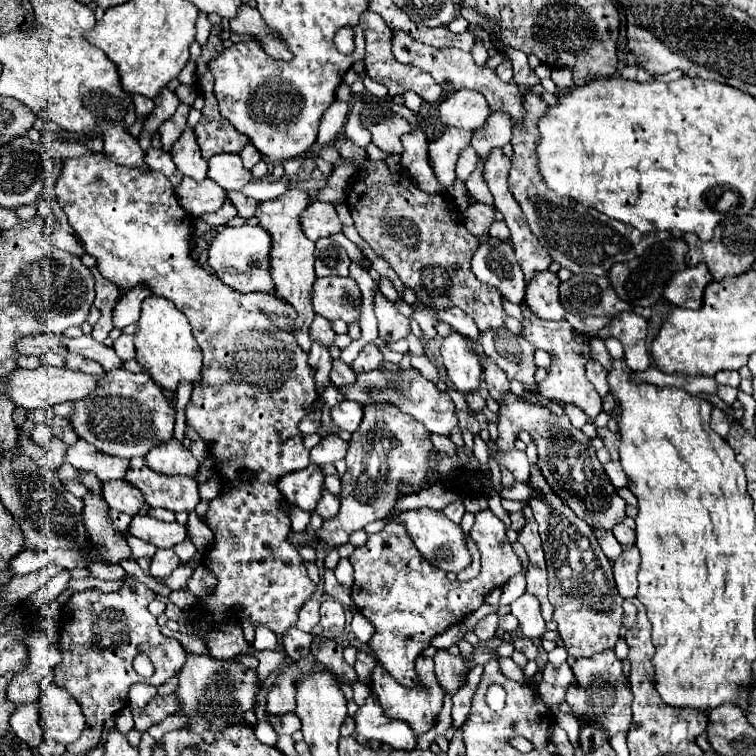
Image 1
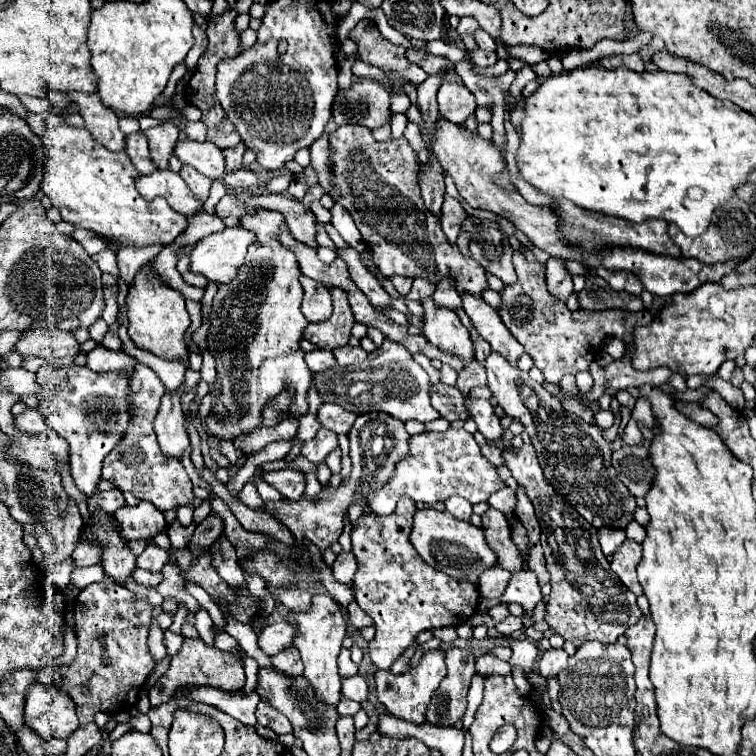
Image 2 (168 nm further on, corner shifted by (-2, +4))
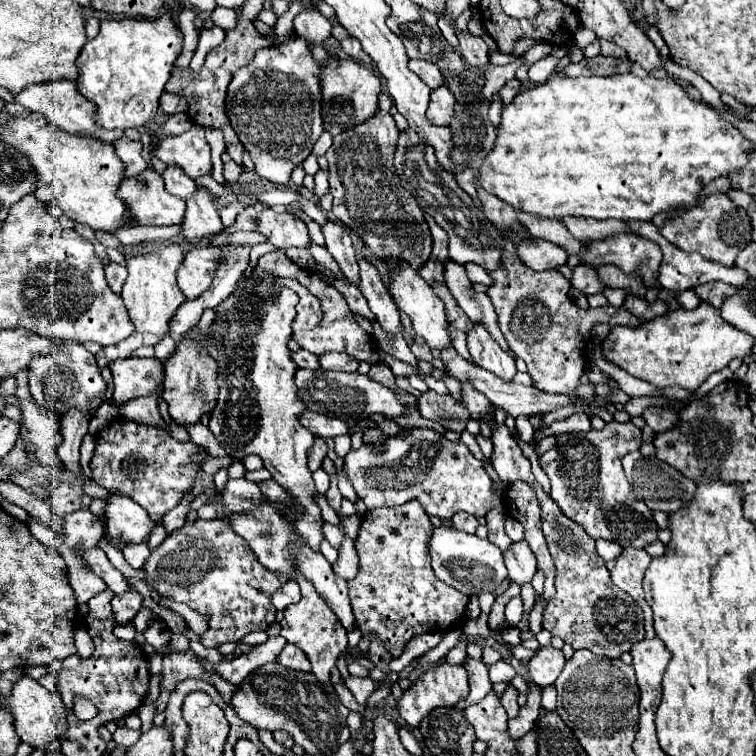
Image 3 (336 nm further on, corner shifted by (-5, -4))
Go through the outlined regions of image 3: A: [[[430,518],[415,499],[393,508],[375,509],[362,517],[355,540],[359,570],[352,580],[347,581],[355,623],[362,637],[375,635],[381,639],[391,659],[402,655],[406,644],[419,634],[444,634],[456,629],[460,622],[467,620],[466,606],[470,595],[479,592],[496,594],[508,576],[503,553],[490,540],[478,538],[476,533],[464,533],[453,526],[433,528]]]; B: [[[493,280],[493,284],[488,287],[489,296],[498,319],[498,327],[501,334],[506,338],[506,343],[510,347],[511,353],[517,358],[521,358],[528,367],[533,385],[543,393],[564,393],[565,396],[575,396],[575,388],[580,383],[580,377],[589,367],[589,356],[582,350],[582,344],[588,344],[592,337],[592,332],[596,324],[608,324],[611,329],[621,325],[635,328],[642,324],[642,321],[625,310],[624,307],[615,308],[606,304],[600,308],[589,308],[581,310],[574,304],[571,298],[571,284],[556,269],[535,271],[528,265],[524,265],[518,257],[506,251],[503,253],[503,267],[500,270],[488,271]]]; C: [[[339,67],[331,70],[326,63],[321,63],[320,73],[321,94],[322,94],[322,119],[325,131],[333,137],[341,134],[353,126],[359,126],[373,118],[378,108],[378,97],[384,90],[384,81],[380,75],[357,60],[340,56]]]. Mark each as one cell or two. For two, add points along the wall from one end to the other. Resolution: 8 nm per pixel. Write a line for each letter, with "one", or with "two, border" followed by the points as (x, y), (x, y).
A: two, border (433, 528), (427, 542), (432, 572), (446, 584), (455, 587), (469, 597)
B: one
C: one

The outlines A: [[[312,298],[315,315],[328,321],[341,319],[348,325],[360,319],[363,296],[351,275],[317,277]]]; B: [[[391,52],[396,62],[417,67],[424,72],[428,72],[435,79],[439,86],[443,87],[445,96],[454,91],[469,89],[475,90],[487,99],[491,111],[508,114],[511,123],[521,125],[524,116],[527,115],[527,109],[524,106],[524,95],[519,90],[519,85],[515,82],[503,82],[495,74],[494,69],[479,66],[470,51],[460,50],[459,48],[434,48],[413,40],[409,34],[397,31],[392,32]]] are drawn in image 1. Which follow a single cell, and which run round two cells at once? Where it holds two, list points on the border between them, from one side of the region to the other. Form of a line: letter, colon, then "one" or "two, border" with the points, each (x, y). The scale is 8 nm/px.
A: one
B: one

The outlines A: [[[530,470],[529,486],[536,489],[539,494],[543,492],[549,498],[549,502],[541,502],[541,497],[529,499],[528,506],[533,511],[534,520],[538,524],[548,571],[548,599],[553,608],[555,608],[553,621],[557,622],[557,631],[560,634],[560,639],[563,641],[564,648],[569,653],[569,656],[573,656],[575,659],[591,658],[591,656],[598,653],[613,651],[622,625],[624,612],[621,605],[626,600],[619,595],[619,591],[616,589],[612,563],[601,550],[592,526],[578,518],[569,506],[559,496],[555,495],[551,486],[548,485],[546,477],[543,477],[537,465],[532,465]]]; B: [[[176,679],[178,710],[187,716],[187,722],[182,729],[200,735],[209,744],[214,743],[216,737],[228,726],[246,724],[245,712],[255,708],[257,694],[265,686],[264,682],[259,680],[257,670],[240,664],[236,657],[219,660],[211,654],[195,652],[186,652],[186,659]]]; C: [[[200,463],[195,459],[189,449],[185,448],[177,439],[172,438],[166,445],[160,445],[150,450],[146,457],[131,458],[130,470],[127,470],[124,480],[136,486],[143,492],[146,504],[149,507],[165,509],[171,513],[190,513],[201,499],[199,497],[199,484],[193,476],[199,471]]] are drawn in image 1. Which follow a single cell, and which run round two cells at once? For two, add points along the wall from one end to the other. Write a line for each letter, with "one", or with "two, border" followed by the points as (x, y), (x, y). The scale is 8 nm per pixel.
A: one
B: one
C: two, border (145, 457), (147, 466), (158, 473), (166, 476), (180, 476), (182, 474), (192, 476)

